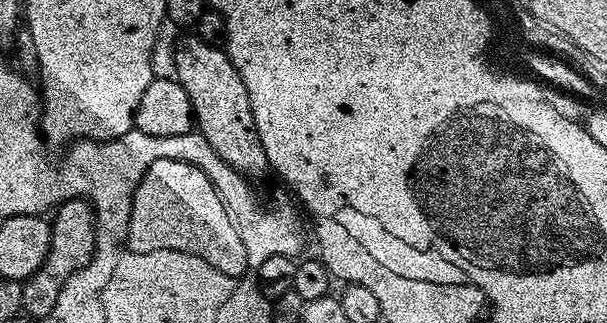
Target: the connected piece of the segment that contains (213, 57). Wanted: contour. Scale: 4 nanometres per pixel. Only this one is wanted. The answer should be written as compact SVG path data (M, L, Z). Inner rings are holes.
M196 33L182 35L185 36L173 47L173 67L177 70L177 83L191 101L196 130L207 137L207 145L211 145L223 161L231 164L246 179L258 181L270 166L263 141L259 141L255 129L255 117L243 79L220 46L203 41Z

